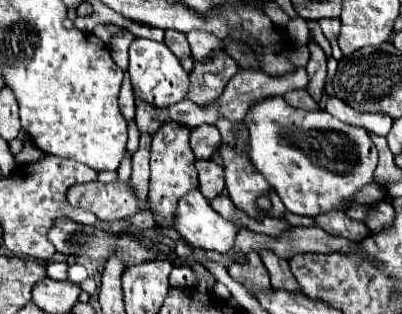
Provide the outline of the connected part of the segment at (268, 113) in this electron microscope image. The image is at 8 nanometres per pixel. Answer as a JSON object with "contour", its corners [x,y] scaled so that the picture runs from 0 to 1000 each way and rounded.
{"contour":[[[672,312],[632,331],[622,357],[607,369],[622,420],[622,510],[642,548],[662,561],[662,573],[682,592],[687,618],[706,643],[711,669],[746,688],[791,688],[826,669],[866,669],[866,643],[886,631],[900,592],[930,580],[930,541],[940,529],[940,478],[905,408],[856,395],[836,382],[836,369],[811,350],[761,357],[746,344],[726,344],[706,325],[706,312]]]}

